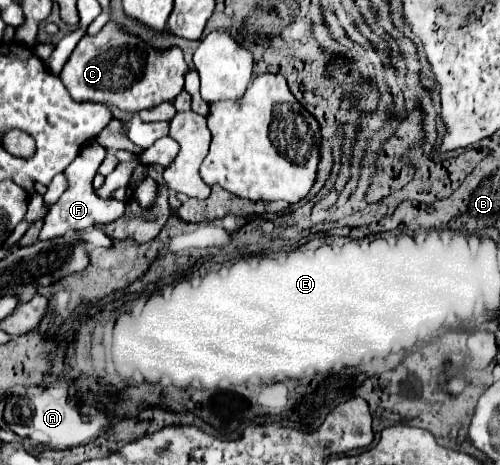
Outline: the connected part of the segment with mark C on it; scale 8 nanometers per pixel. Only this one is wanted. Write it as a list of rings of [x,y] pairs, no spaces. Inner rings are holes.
[[[110,21],[100,33],[84,35],[64,65],[60,79],[70,97],[78,103],[110,103],[120,111],[140,111],[154,107],[162,101],[174,101],[184,87],[184,73],[188,65],[180,47],[168,47],[164,51],[154,49],[142,37],[128,33],[120,23]],[[144,51],[144,63],[142,63]]]

